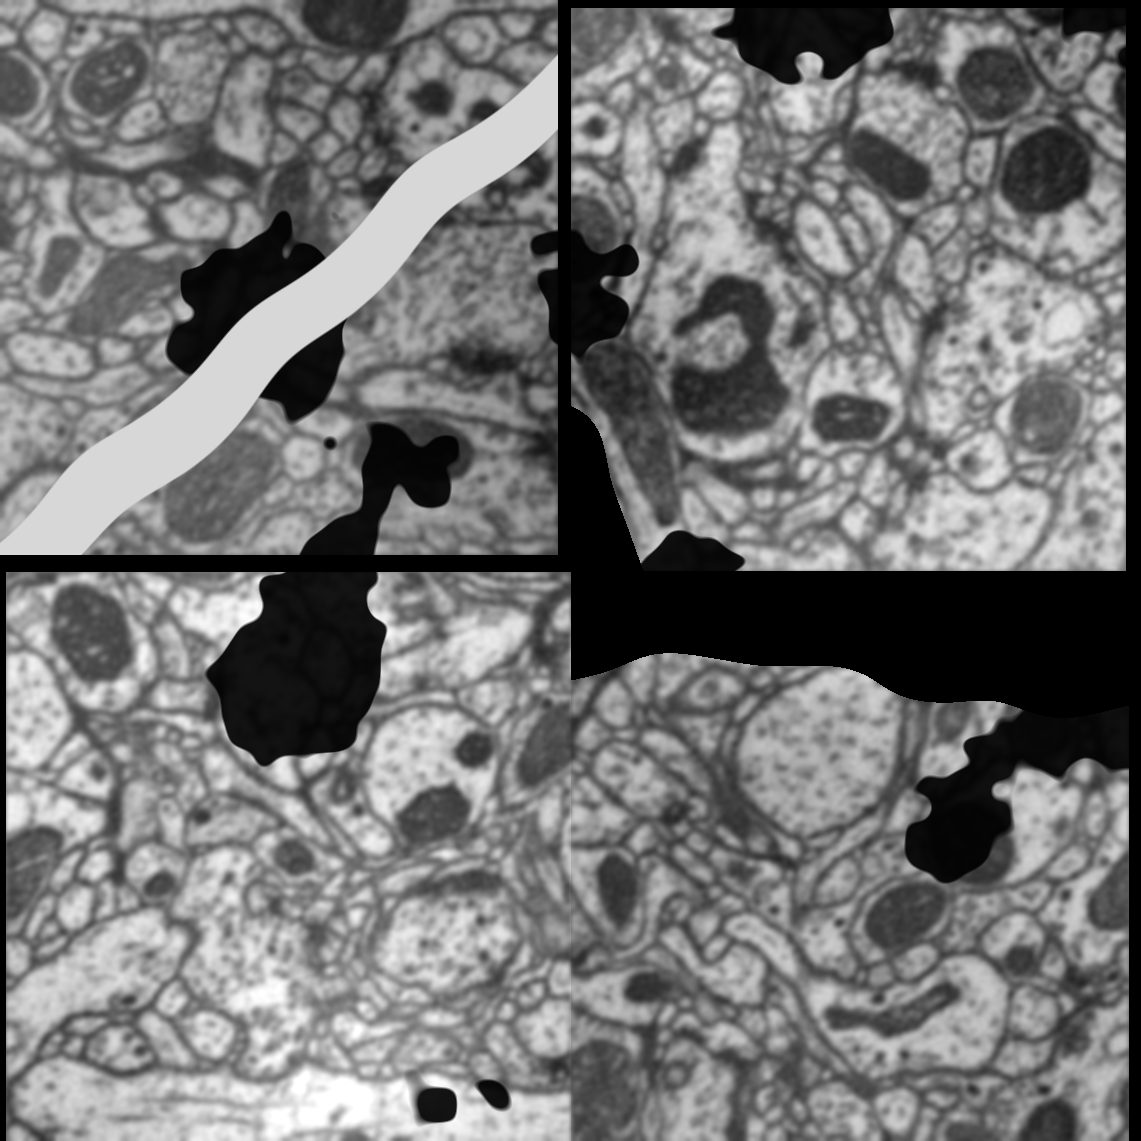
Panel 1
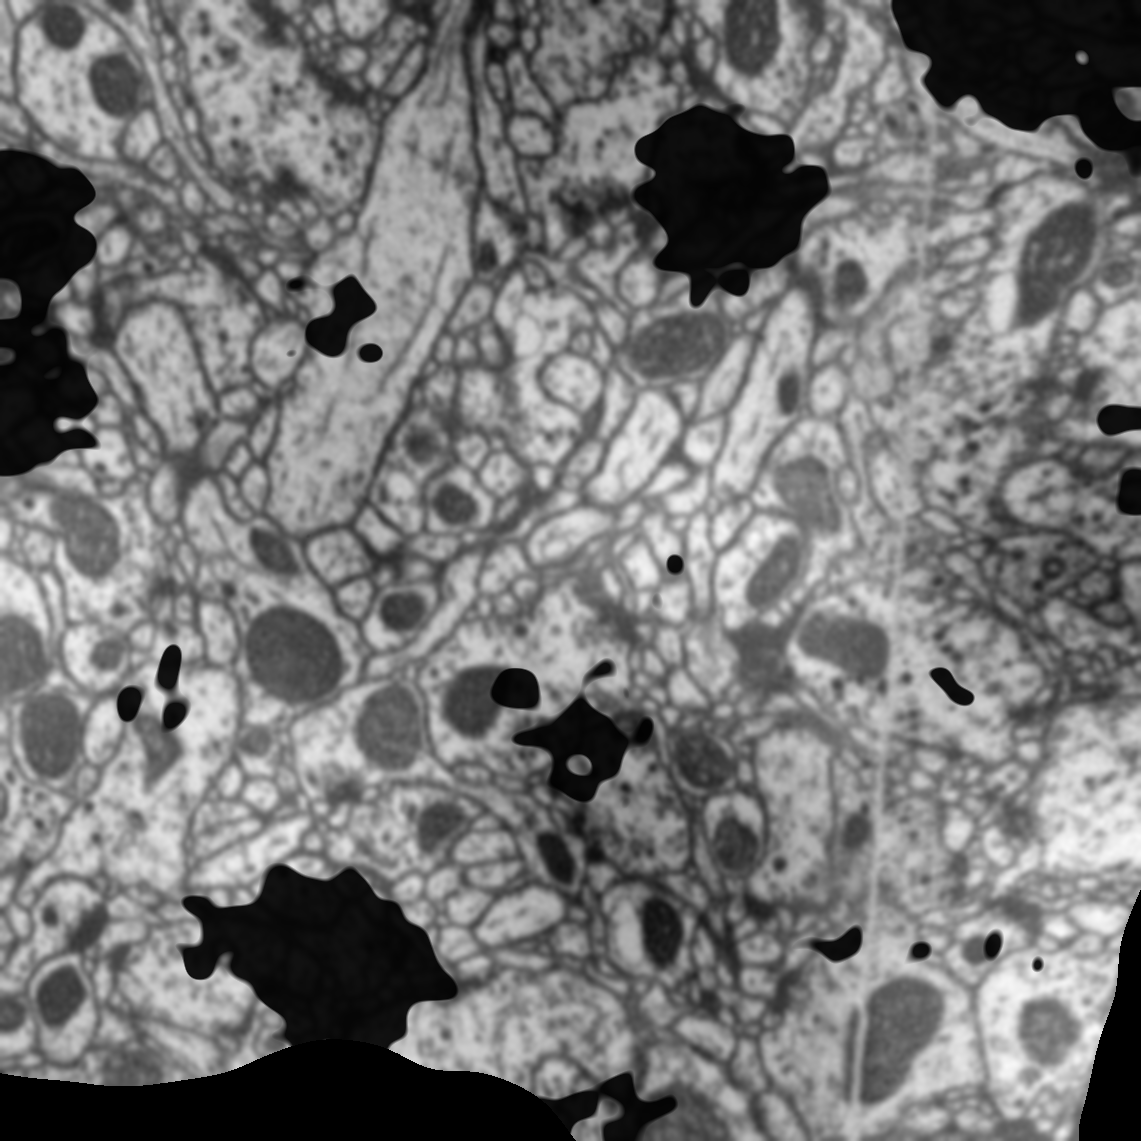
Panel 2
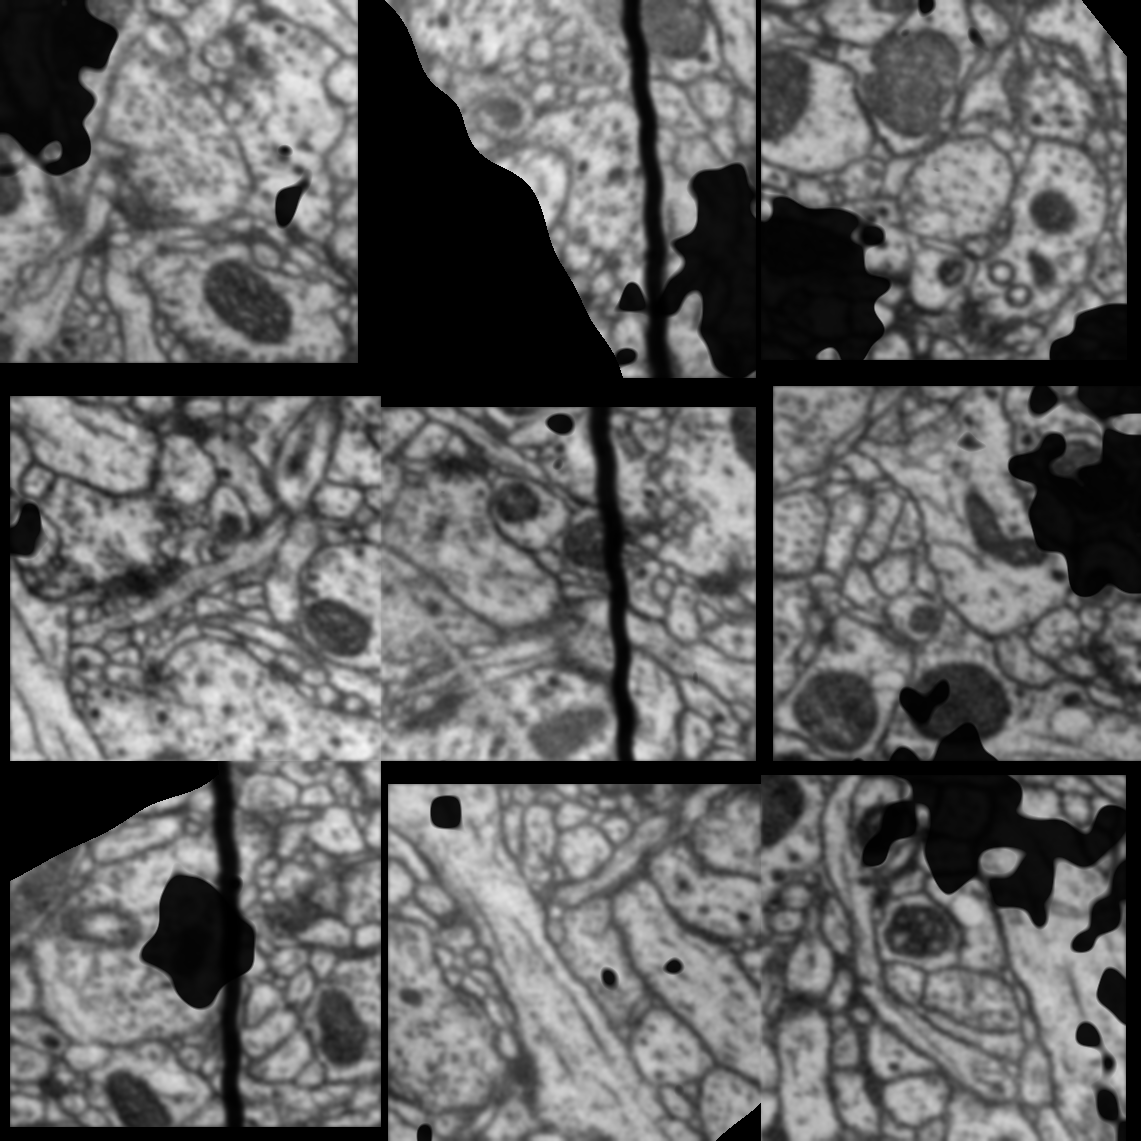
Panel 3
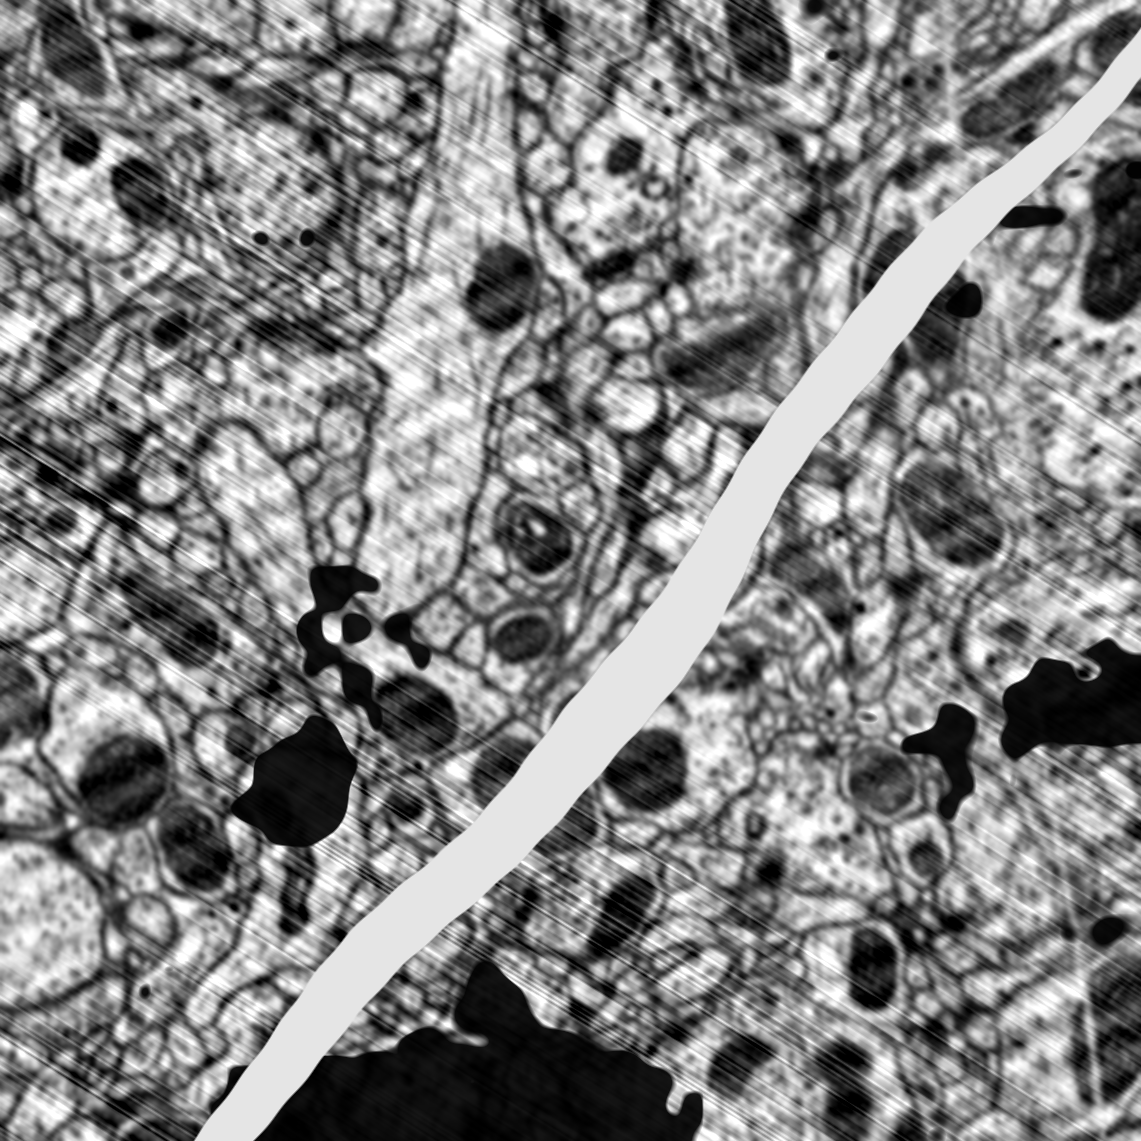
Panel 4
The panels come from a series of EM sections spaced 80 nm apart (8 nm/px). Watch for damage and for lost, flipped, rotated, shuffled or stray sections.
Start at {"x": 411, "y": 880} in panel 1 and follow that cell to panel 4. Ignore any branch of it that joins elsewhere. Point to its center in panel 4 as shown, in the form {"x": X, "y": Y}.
{"x": 213, "y": 254}

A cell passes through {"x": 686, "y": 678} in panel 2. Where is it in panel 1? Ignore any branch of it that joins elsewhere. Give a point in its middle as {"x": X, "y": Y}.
{"x": 1106, "y": 406}

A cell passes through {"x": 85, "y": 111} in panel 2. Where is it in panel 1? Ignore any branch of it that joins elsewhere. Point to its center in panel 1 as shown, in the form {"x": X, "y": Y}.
{"x": 427, "y": 773}

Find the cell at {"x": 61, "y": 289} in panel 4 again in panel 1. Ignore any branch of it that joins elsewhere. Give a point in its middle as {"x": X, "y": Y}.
{"x": 314, "y": 760}

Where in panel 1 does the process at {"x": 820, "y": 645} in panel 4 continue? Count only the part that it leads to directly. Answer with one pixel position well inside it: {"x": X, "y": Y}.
{"x": 0, "y": 312}

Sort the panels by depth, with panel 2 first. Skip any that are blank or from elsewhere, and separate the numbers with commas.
2, 3, 4, 1

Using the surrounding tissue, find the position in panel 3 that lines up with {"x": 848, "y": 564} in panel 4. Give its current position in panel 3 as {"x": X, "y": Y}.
{"x": 702, "y": 714}

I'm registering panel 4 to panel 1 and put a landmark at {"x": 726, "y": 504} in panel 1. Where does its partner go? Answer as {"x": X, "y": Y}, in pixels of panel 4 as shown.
{"x": 961, "y": 1112}

